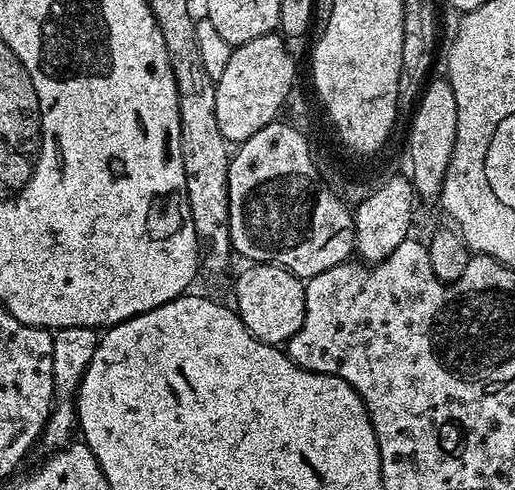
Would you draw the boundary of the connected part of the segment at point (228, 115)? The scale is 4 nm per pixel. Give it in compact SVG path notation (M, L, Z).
M280 34L264 35L255 37L255 41L247 41L243 45L233 48L231 61L227 61L227 69L223 69L223 77L215 80L215 121L219 121L219 133L231 145L246 143L259 129L274 122L277 115L282 114L285 102L290 93L295 89L293 83L297 79L297 63L289 56L286 40Z

